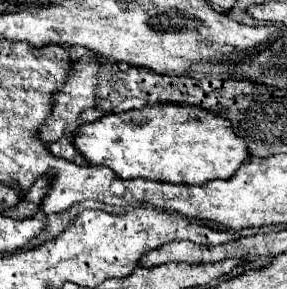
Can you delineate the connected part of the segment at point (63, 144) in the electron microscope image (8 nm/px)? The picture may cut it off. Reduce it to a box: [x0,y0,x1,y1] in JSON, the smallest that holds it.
[49,134,87,164]

